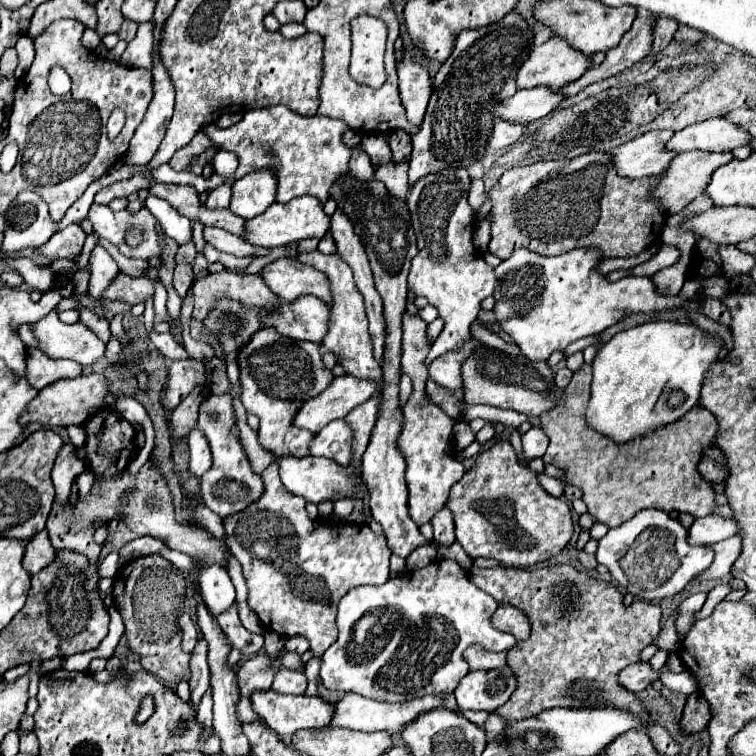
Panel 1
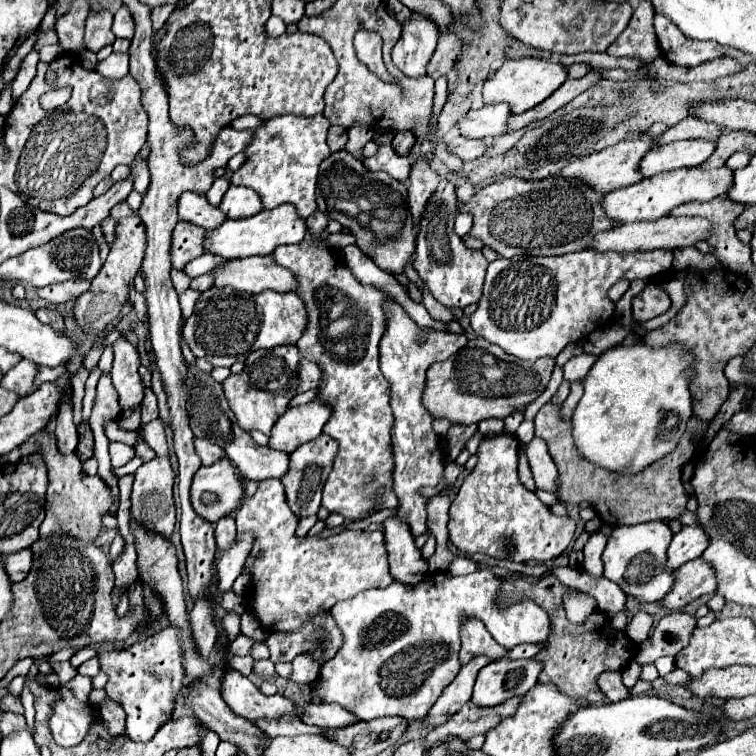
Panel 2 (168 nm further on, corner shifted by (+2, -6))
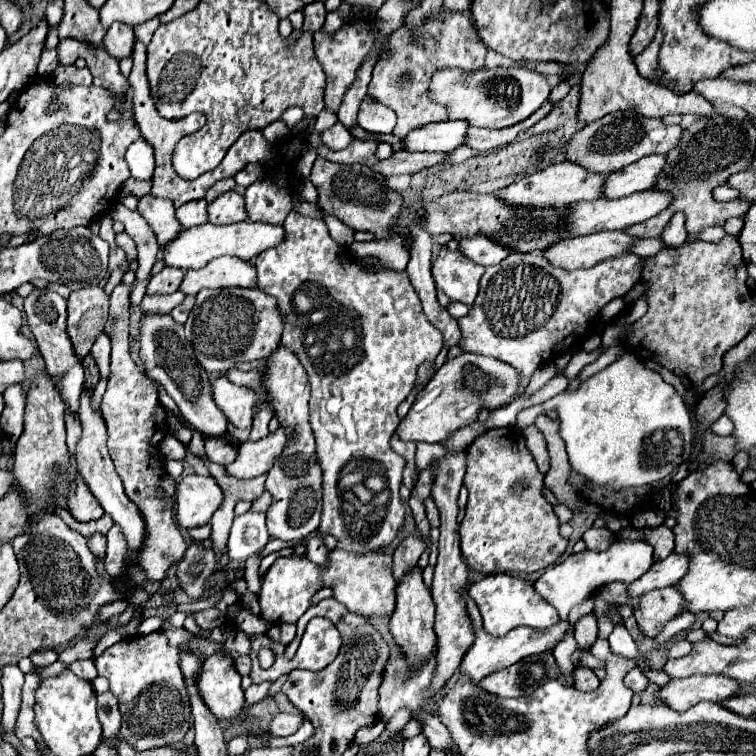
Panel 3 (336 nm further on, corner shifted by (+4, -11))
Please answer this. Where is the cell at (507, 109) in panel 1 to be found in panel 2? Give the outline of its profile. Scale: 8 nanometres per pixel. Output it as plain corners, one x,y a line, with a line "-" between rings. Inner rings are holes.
506,103
486,105
482,109
470,109
464,119
460,121
460,135
468,139
482,139
482,137
496,137
506,133
506,119
510,109

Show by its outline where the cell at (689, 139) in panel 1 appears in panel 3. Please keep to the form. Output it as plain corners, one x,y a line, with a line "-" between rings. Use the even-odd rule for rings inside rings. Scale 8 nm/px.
650,154
618,172
612,172
606,180
606,198
622,198
652,188
664,170
664,164
666,154

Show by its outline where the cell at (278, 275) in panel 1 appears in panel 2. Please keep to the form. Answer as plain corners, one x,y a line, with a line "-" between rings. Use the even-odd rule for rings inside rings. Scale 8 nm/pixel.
262,255
262,257
248,257
248,259
230,259
224,261
222,265
212,269
214,275
214,287
224,287
224,285
232,285
238,291
246,291
246,293
262,293
266,289
270,291
294,291
296,289
296,279
292,277
290,271
286,271
284,267
278,267
272,259
272,255

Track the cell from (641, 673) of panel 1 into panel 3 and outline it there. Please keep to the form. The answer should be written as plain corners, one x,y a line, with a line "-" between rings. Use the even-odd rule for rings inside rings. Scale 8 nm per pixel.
578,668
578,672
574,672
574,686
580,688
580,692
588,692
588,690
596,690
600,686
598,676
594,674
592,668

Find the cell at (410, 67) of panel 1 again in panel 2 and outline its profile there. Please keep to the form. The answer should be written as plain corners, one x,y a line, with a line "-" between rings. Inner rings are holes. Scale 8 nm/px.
412,13
402,23
402,39
392,51
396,67
408,77
424,77
426,63
430,61
438,41
438,25
424,13

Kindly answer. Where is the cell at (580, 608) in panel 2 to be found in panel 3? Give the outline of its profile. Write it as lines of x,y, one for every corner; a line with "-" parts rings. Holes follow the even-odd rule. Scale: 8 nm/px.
618,538
606,552
592,552
584,550
580,554
568,556
564,562
548,568
536,582
534,590
546,598
560,614
562,620
568,620
568,614
574,606
586,602
586,599
602,588
608,582
624,582
632,584
642,576
646,570
650,570
654,564
654,548
646,540
630,540
630,538

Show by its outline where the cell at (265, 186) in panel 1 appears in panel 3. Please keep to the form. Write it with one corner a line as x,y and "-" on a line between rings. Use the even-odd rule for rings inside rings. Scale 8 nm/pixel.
236,190
224,192
212,204
208,204
208,220
212,224
234,224
246,218
248,214
246,214
244,196
238,194

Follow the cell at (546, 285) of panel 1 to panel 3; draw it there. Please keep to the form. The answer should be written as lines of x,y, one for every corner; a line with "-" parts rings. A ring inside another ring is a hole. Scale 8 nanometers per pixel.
508,254
498,266
488,266
482,280
480,292
474,302
474,312
470,310
468,316
460,318
462,340
460,346
464,352
478,352
484,356
494,356
502,362
514,366
522,376
522,386
530,380
532,372
538,364
550,362
556,354
570,349
570,342
581,342
588,332
590,324
596,320
600,310
618,296
624,296
642,276
642,260
640,256
620,256
616,260
608,260
606,264
596,264
588,270
564,270
552,266
542,254

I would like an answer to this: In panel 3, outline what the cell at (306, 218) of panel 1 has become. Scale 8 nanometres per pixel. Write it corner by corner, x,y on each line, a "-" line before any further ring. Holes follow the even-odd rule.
244,220
244,222
230,224
230,226
216,226
216,224
208,222
204,226
194,226
190,230
180,232
178,240
174,240
174,244
170,244
164,250
162,258
164,258
166,266
190,270
190,268
202,268
204,264
208,264
214,258
224,256
224,254
236,256
236,258
242,258
242,260
252,260
260,252
278,246
282,240
284,240
284,226
278,226
278,224
268,224
268,222
264,224
264,222

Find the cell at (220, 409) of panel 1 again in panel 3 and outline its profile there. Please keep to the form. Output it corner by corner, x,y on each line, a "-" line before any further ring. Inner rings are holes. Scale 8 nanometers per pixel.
184,476
178,484
178,522
184,528
198,528
210,522
224,496
212,476

